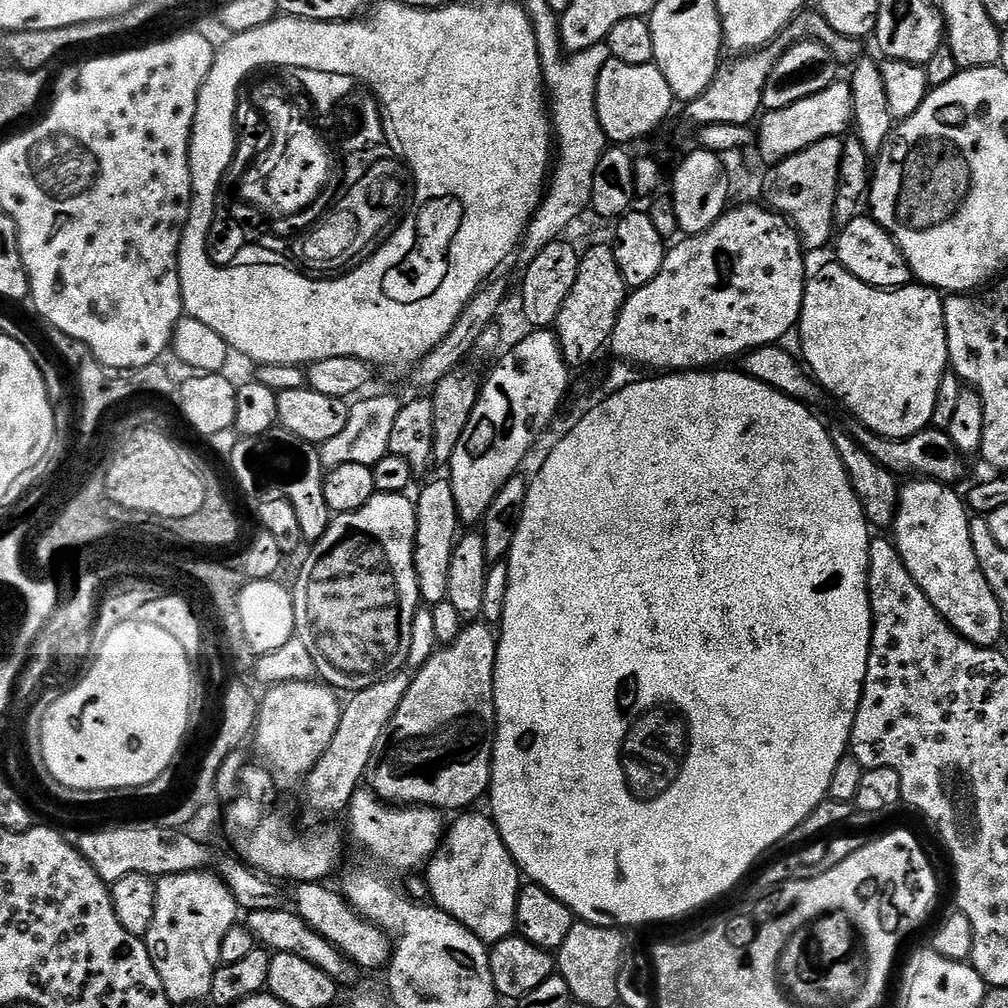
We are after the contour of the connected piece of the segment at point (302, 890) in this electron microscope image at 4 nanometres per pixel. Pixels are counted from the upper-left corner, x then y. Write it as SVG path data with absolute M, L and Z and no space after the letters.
M324 882L314 884L296 884L292 900L294 910L315 930L326 942L330 942L343 956L347 956L357 969L380 968L383 969L392 958L393 937L377 924L361 916L339 891L336 892Z

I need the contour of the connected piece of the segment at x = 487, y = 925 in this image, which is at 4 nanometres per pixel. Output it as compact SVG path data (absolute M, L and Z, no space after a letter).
M468 810L446 828L444 843L426 865L431 903L491 946L516 932L516 907L522 873L491 815Z

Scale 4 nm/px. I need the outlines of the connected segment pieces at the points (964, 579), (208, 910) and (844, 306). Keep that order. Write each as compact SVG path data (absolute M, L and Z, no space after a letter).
M939 480L909 481L900 489L894 525L894 543L906 570L956 633L978 648L996 648L1004 632L1006 613L998 606L982 566L978 566L974 542L970 542L970 513L965 497Z
M211 871L187 872L162 876L156 880L156 897L154 898L154 922L150 922L150 930L144 937L148 953L158 970L158 978L162 978L162 986L173 1006L180 1004L196 1004L199 1000L207 1001L211 994L211 979L220 963L222 938L231 928L237 927L236 912L238 905L232 897L232 891L224 885L219 875Z
M839 262L824 264L816 273L807 277L804 286L804 305L800 311L800 322L798 333L800 332L800 348L804 351L802 355L803 363L809 373L814 377L817 384L825 393L828 392L837 400L844 404L844 408L864 427L872 432L877 432L879 436L885 436L887 440L905 440L906 437L920 432L929 427L934 414L934 402L938 398L940 383L944 373L949 371L950 361L948 359L948 339L946 338L946 322L944 321L944 301L945 297L934 288L929 288L919 282L913 282L907 288L875 288L850 274Z

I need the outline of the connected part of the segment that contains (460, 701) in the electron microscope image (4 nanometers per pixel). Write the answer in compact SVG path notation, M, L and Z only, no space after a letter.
M472 622L461 627L460 633L449 644L437 647L436 653L423 664L415 669L410 690L406 690L406 698L402 698L402 706L390 718L390 726L382 730L382 738L378 738L378 746L374 746L374 758L368 767L366 784L371 791L375 792L381 800L393 806L423 806L425 808L460 808L456 810L468 810L480 795L489 791L492 783L492 737L496 731L496 703L494 702L494 666L496 665L496 646L498 636L487 623Z

